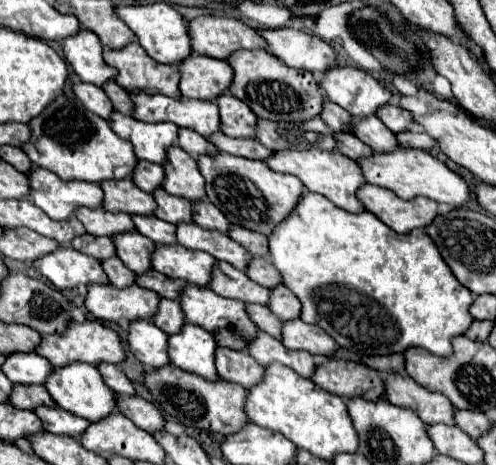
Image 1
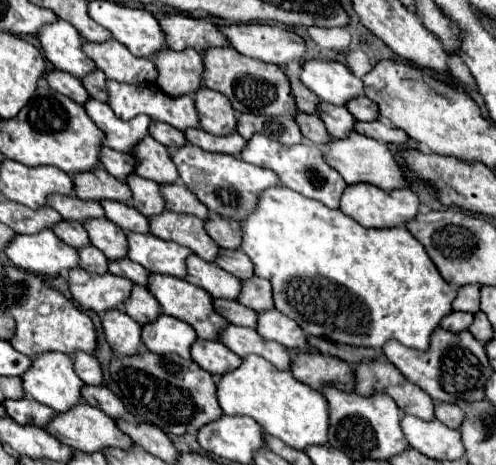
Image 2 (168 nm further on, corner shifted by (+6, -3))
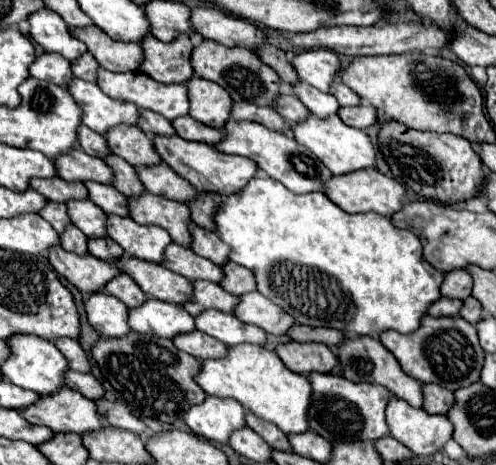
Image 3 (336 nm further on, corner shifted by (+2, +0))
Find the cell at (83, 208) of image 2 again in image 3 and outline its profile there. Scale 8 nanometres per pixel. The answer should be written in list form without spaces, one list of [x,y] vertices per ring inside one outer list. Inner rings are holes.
[[[60,176],[32,178],[30,188],[38,190],[46,200],[52,200],[52,202],[68,202],[68,200],[88,198],[88,190],[82,182],[64,182]]]

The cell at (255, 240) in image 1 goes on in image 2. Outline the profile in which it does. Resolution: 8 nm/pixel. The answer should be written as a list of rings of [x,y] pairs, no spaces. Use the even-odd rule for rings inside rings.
[[[210,215],[210,219],[206,221],[206,231],[222,249],[240,249],[242,225],[238,221]]]

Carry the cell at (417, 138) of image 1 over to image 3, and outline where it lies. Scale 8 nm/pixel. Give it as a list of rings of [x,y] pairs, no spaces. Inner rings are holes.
[[[360,104],[360,106],[350,106],[350,108],[346,106],[340,110],[338,116],[344,124],[360,128],[360,130],[376,124],[376,110],[370,104]]]

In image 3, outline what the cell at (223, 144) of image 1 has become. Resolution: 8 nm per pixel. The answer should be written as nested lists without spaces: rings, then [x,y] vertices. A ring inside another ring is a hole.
[[[180,116],[176,120],[172,120],[172,126],[176,130],[176,134],[184,140],[196,140],[196,142],[204,142],[204,144],[216,144],[218,140],[222,140],[222,130],[216,128],[208,128],[198,120],[192,120],[190,116]]]

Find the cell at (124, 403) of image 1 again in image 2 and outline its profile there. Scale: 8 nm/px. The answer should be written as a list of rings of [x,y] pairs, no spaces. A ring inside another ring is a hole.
[[[84,385],[84,401],[92,407],[102,409],[104,413],[108,413],[112,419],[122,419],[128,409],[124,407],[124,403],[108,389],[108,387],[92,387],[92,385]]]

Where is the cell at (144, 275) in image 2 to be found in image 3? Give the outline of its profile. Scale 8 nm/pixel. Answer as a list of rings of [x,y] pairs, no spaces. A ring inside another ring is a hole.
[[[88,238],[88,252],[108,262],[124,256],[124,250],[120,250],[120,246],[116,246],[116,242],[112,242],[110,238]]]

